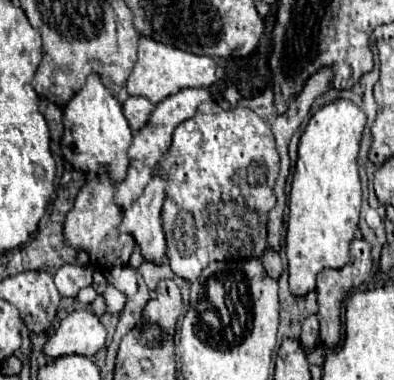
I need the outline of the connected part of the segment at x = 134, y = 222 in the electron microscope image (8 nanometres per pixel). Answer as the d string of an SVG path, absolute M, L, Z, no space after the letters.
M153 175L143 195L125 210L120 232L133 235L141 253L147 261L165 263L165 233L163 233L163 203L167 197L167 181L159 175Z

